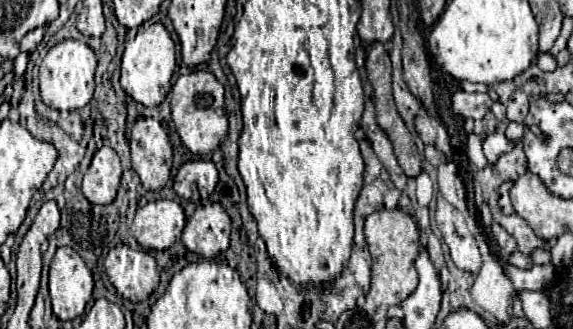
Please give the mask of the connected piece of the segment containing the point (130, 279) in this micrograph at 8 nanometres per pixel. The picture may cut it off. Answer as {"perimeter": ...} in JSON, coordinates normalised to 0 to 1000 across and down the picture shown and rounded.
{"perimeter":[[[220,742],[188,766],[182,815],[206,894],[227,918],[255,912],[279,857],[272,790],[255,760],[234,760]]]}

